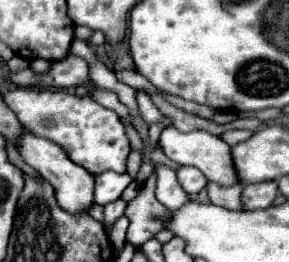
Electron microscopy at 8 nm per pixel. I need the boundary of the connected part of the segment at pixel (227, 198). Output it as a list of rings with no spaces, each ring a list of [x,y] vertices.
[[[209,182],[207,184],[207,192],[209,192],[209,200],[213,204],[229,208],[229,210],[243,210],[243,204],[241,204],[241,192],[243,190],[239,190],[239,186],[219,188],[219,184]]]

